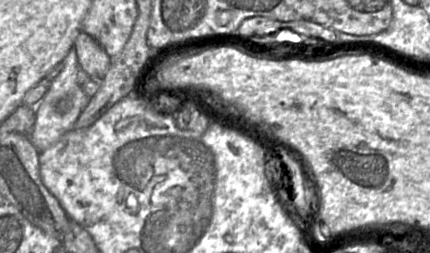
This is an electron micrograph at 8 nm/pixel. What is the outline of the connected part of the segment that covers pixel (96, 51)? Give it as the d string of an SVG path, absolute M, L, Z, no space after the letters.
M80 32L74 47L80 68L89 77L103 77L111 65L111 57L103 47L89 34Z

